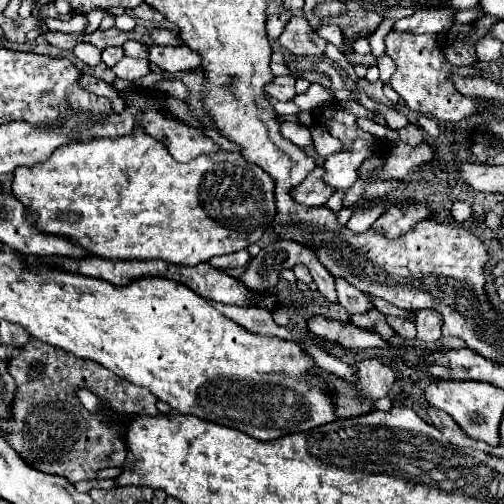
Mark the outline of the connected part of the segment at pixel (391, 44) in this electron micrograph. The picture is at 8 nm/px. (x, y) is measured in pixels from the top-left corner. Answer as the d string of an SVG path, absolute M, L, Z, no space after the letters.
M390 30L384 38L384 44L386 44L384 54L388 54L396 64L396 72L390 78L390 86L404 98L404 102L410 110L436 118L440 122L456 124L456 122L466 120L474 114L480 114L488 106L492 106L490 102L478 102L478 100L466 98L454 88L452 74L478 76L480 70L474 66L468 66L468 68L452 66L444 56L444 46L440 44L438 34L408 34L408 32Z

